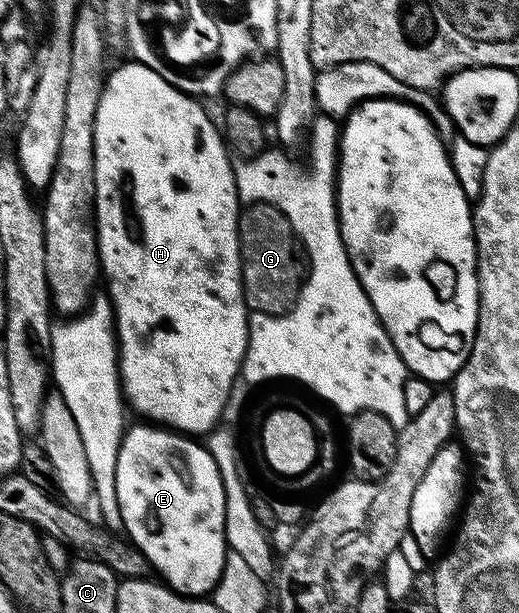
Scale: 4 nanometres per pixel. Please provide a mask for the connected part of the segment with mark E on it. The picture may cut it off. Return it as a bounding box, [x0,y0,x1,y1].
[114,425,229,597]

